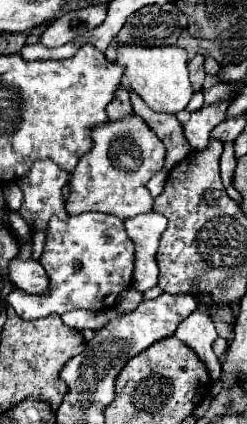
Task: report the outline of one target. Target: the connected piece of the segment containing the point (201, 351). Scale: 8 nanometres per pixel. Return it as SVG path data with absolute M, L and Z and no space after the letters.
M204 297L202 303L198 305L198 309L178 325L174 335L180 341L184 341L190 349L194 349L194 353L208 367L210 377L216 381L220 377L220 359L214 355L212 343L218 335L216 335L214 323L206 315L206 307L208 307L208 297Z

